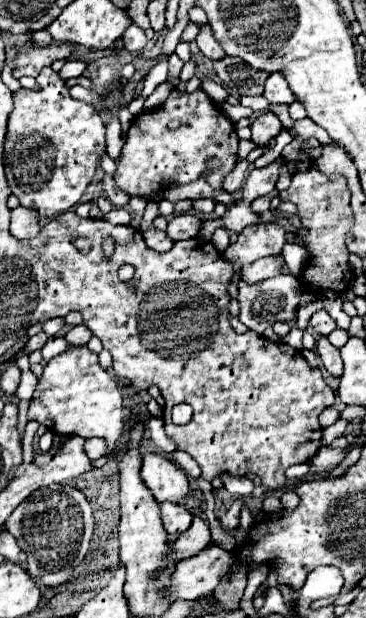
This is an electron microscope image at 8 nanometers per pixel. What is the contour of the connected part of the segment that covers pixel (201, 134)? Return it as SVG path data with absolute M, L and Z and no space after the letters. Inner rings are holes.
M203 89L185 95L177 95L177 91L173 91L159 109L141 113L133 119L121 159L117 161L117 173L113 177L117 187L127 191L129 195L153 199L163 191L167 179L175 179L177 185L191 183L203 175L203 171L207 169L207 161L211 157L217 157L221 163L207 175L205 181L211 187L219 189L225 175L235 167L237 143L239 139L235 133L235 125L219 107L215 107L215 103L205 95ZM171 119L179 119L181 127L169 131L167 123Z

